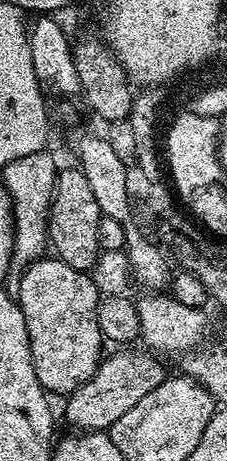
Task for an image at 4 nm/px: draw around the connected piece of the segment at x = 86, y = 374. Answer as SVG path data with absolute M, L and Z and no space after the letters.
M47 255L22 270L17 300L25 315L25 327L29 331L29 351L33 355L33 367L41 387L51 395L70 395L81 383L85 383L97 371L104 356L105 342L101 327L97 327L97 307L101 294L93 283L90 272L69 267L69 263Z

